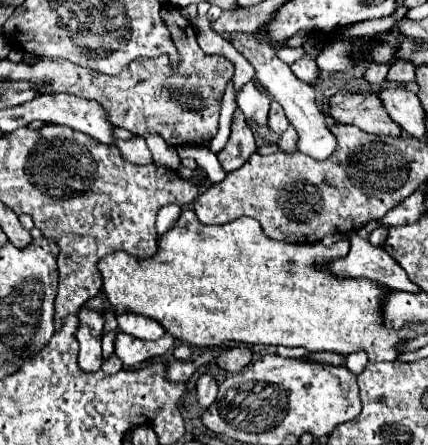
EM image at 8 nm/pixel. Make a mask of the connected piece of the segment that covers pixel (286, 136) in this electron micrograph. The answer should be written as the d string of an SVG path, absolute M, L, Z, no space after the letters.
M290 125L290 127L280 135L278 145L282 147L284 153L292 153L292 151L296 151L296 141L298 141L298 133L296 133L296 129L292 129L292 125Z

